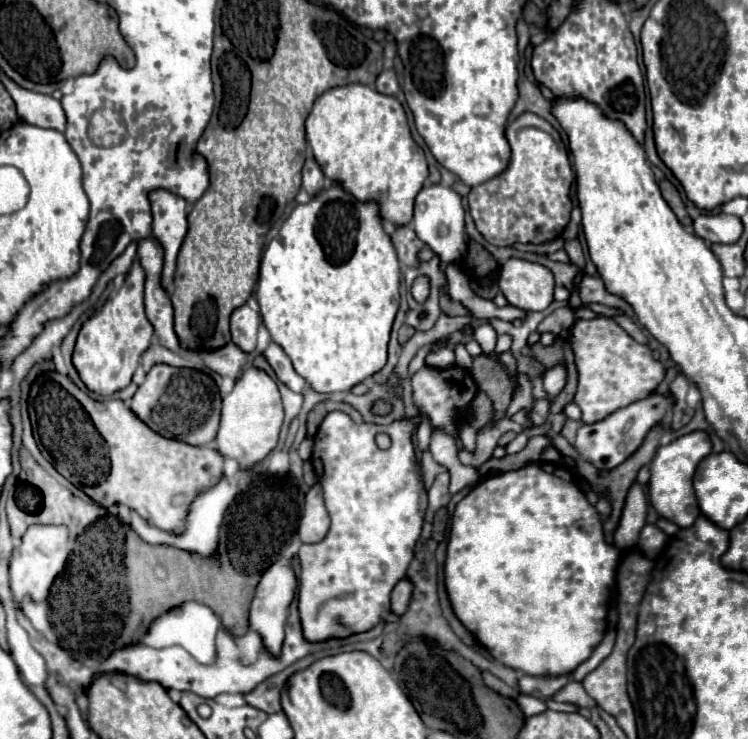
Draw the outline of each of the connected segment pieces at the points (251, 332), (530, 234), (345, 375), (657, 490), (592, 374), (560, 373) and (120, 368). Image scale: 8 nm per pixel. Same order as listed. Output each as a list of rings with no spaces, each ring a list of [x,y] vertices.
[[[248,305],[238,307],[230,317],[232,343],[236,343],[242,351],[252,353],[256,349],[258,325],[260,325],[260,315],[256,311],[252,311]]]
[[[524,113],[512,121],[506,127],[506,137],[512,147],[508,169],[498,177],[472,187],[468,195],[476,229],[496,247],[552,241],[560,237],[572,211],[568,193],[574,183],[574,171],[568,161],[566,145],[560,133],[534,113]]]
[[[338,183],[318,191],[308,203],[296,205],[262,253],[256,299],[262,323],[290,357],[298,375],[318,393],[350,391],[386,363],[392,321],[400,305],[400,261],[384,231],[376,201],[358,201]]]
[[[692,431],[688,435],[674,439],[668,445],[660,447],[650,463],[650,471],[652,471],[650,503],[664,519],[676,523],[678,527],[690,527],[700,515],[696,493],[692,487],[692,475],[694,475],[700,459],[710,455],[710,451],[712,451],[712,443],[710,443],[708,433],[706,431]]]
[[[594,317],[578,319],[568,331],[568,341],[574,351],[578,369],[576,405],[582,409],[584,423],[596,423],[620,407],[648,397],[664,379],[664,365],[652,357],[646,345],[636,343],[614,319]]]
[[[552,367],[544,373],[544,391],[546,391],[546,397],[552,401],[566,385],[566,369],[564,367]]]
[[[136,261],[116,295],[106,299],[102,309],[82,323],[72,363],[90,391],[98,395],[112,395],[130,383],[142,353],[150,345],[152,335],[152,325],[144,315],[144,269]]]

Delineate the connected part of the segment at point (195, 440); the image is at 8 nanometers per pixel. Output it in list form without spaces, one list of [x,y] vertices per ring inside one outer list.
[[[156,363],[130,401],[130,409],[156,433],[188,445],[206,445],[216,439],[220,421],[220,391],[216,381],[202,371]]]

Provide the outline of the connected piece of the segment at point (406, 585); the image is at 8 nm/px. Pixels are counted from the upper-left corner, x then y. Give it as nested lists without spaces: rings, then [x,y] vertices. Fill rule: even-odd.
[[[408,579],[398,581],[398,585],[394,587],[394,591],[390,595],[390,609],[394,615],[402,615],[408,609],[410,595],[412,595],[412,583]]]

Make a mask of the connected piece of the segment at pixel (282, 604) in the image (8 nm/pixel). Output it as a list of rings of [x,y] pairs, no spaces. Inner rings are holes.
[[[282,559],[276,561],[260,579],[258,587],[256,587],[256,595],[252,599],[252,607],[250,607],[250,627],[254,631],[258,631],[262,635],[264,647],[272,653],[278,655],[282,641],[284,641],[284,623],[286,623],[286,609],[294,599],[296,593],[296,575],[292,569],[292,561],[290,559]]]

